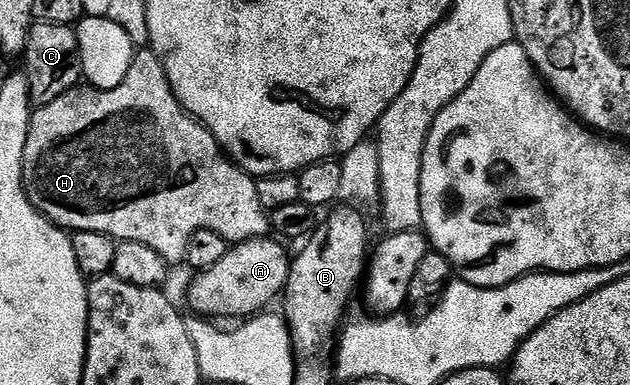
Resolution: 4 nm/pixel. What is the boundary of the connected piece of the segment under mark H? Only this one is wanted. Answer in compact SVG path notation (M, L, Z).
M150 50L136 51L121 86L113 86L113 90L108 92L102 92L100 88L90 86L76 86L70 88L61 98L53 98L53 102L40 104L32 111L29 138L25 142L23 185L28 198L31 199L31 205L42 216L58 224L60 228L71 232L97 230L101 234L111 236L116 242L124 240L145 242L145 246L157 250L157 254L161 254L161 258L165 258L171 266L184 263L185 246L189 246L189 238L193 238L197 230L213 230L226 238L228 242L258 240L272 231L271 217L268 209L263 208L257 198L257 186L251 173L243 171L234 160L228 157L204 124L200 124L195 117L183 111L181 102L175 97L175 91L171 89L171 84L167 81L167 75L162 62L159 61L158 54Z

